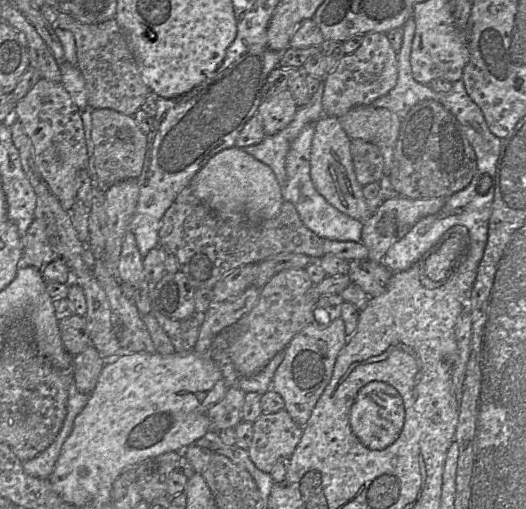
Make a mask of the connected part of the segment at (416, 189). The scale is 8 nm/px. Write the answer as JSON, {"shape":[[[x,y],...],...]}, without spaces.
{"shape":[[[423,100],[402,118],[389,176],[398,195],[411,199],[448,198],[466,188],[476,171],[476,154],[463,126],[441,103]]]}

